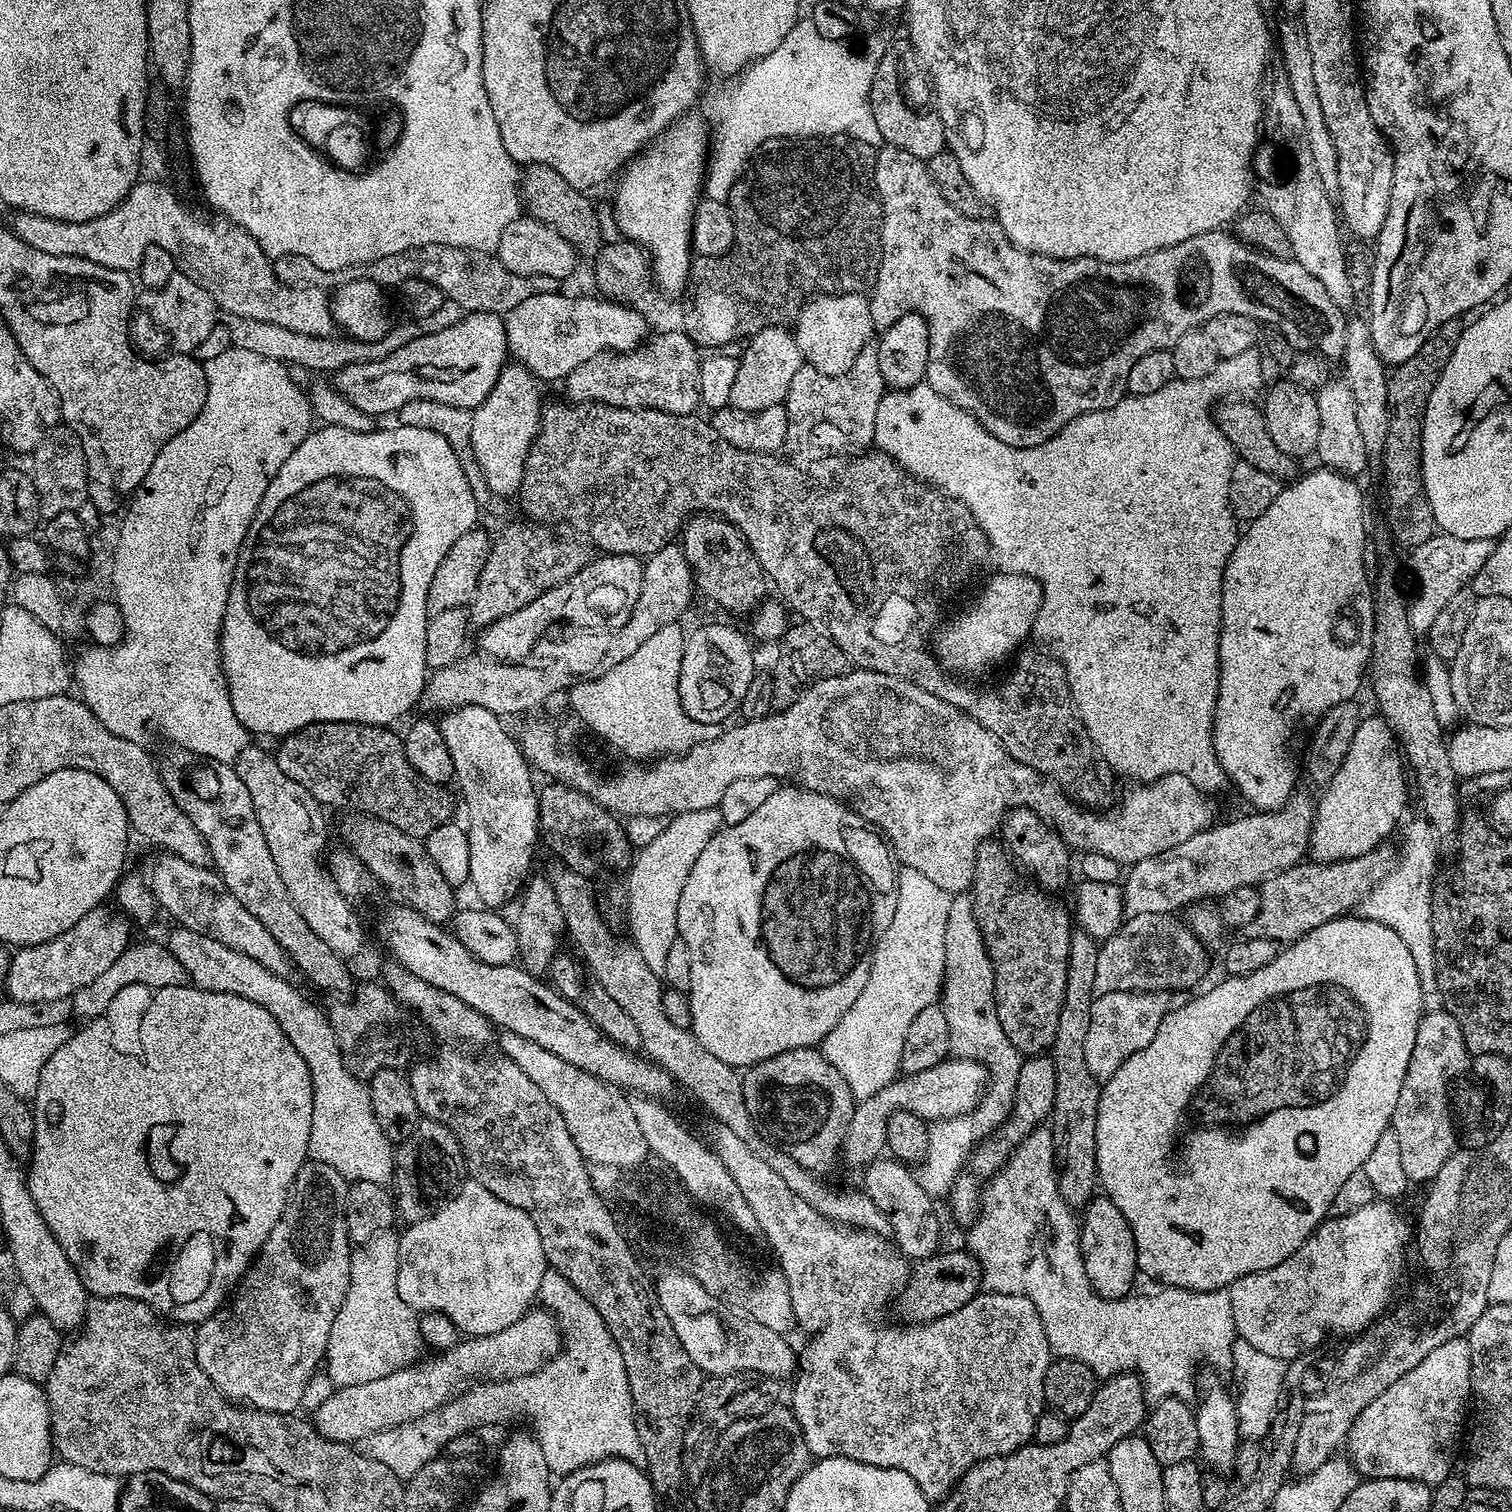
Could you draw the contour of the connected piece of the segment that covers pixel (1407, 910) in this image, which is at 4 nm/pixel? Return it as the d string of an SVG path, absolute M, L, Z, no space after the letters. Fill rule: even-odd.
M1419 819L1409 822L1408 829L1404 832L1404 852L1402 848L1402 855L1393 864L1392 871L1386 874L1386 878L1382 878L1382 882L1378 882L1378 886L1374 886L1360 899L1358 912L1363 919L1382 922L1382 926L1390 926L1394 930L1394 934L1398 934L1398 938L1402 938L1402 942L1406 942L1406 946L1409 948L1410 954L1414 954L1414 962L1418 966L1418 978L1421 986L1424 987L1425 1005L1436 1006L1440 1004L1440 991L1438 990L1438 978L1436 977L1436 944L1432 940L1432 885L1438 876L1438 873L1436 873L1436 844L1438 844L1438 840L1437 837L1432 835L1432 827L1428 825L1427 819Z

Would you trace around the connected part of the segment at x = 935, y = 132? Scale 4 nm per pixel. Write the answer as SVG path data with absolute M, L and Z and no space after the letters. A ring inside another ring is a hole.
M907 39L891 41L882 54L882 62L878 62L878 70L874 70L874 78L870 82L870 114L874 114L874 123L878 125L879 139L887 147L906 150L906 154L914 154L914 158L927 161L934 154L945 151L944 127L935 111L915 112L904 101L900 93L900 56L896 52L909 51ZM893 48L893 49L892 49ZM896 51L896 52L895 52Z

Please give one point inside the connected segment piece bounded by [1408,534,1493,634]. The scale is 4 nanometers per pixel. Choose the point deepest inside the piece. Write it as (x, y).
(1444, 566)

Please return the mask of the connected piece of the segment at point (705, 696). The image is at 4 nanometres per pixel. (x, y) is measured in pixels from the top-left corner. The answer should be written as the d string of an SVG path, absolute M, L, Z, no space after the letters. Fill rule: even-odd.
M704 624L687 633L682 654L682 670L678 678L678 694L680 705L690 718L703 724L720 724L731 712L735 713L739 709L742 698L746 698L746 690L750 690L750 682L758 674L752 648L748 645L749 637L745 636L728 624Z

